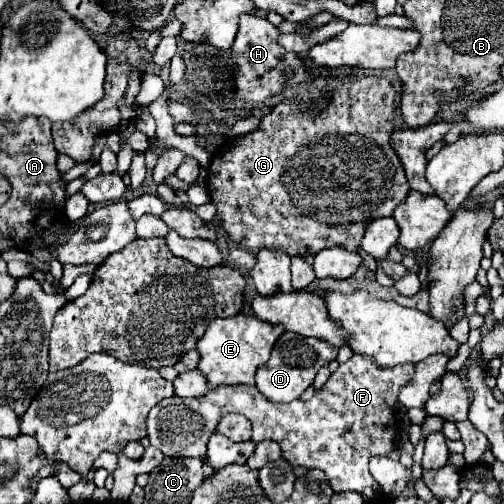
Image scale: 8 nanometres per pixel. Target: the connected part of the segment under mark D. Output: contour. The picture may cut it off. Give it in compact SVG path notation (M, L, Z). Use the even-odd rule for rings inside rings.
M284 332L282 338L276 342L270 360L262 368L258 368L256 388L270 402L292 402L300 398L300 394L314 382L314 376L322 366L328 366L332 360L336 360L336 354L338 348L326 344L324 340L304 338L294 332Z

